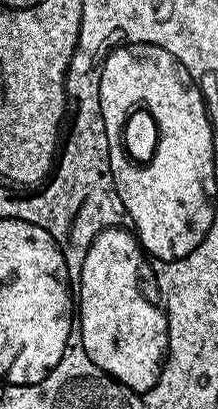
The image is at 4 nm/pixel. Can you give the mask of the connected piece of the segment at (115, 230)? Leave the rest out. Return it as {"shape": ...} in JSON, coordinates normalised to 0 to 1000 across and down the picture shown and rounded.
{"shape":[[[486,550],[486,570],[468,579],[431,579],[404,599],[413,599],[413,614],[404,614],[404,628],[394,628],[394,648],[385,648],[385,692],[376,692],[376,770],[385,770],[385,834],[394,834],[394,853],[404,863],[422,868],[422,878],[445,888],[459,888],[468,897],[486,897],[495,907],[550,917],[569,932],[587,932],[596,941],[633,946],[633,951],[670,951],[679,941],[706,936],[716,927],[716,902],[725,902],[725,868],[752,848],[752,834],[771,834],[771,819],[761,819],[761,804],[752,804],[752,775],[771,760],[771,751],[752,738],[743,724],[734,724],[748,707],[734,704],[734,682],[706,677],[697,667],[697,638],[688,628],[615,594],[615,570],[633,555],[615,560],[550,560],[532,550]]]}

